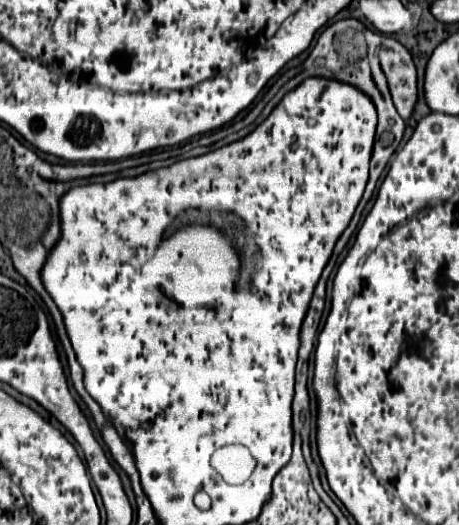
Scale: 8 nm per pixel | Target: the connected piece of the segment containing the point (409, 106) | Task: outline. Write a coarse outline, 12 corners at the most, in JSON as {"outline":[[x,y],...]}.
{"outline":[[381,37],[381,69],[393,105],[409,119],[417,101],[411,53],[393,37]]}

